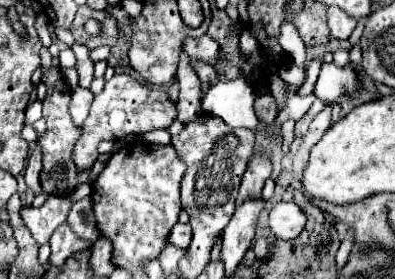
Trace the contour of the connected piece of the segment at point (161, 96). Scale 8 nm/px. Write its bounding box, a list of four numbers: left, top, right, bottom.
[74,75,176,171]

